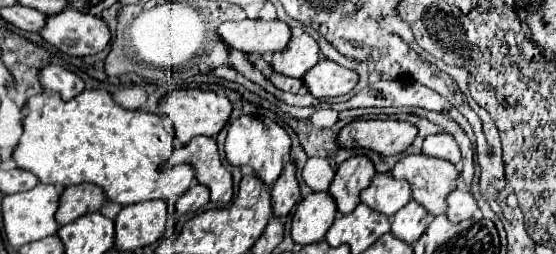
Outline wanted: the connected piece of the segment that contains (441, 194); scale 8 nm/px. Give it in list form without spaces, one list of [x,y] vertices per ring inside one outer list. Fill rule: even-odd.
[[[420,153],[402,157],[394,165],[392,177],[408,179],[414,201],[424,205],[428,213],[440,215],[446,213],[446,197],[456,189],[460,171],[446,159],[432,159]]]

